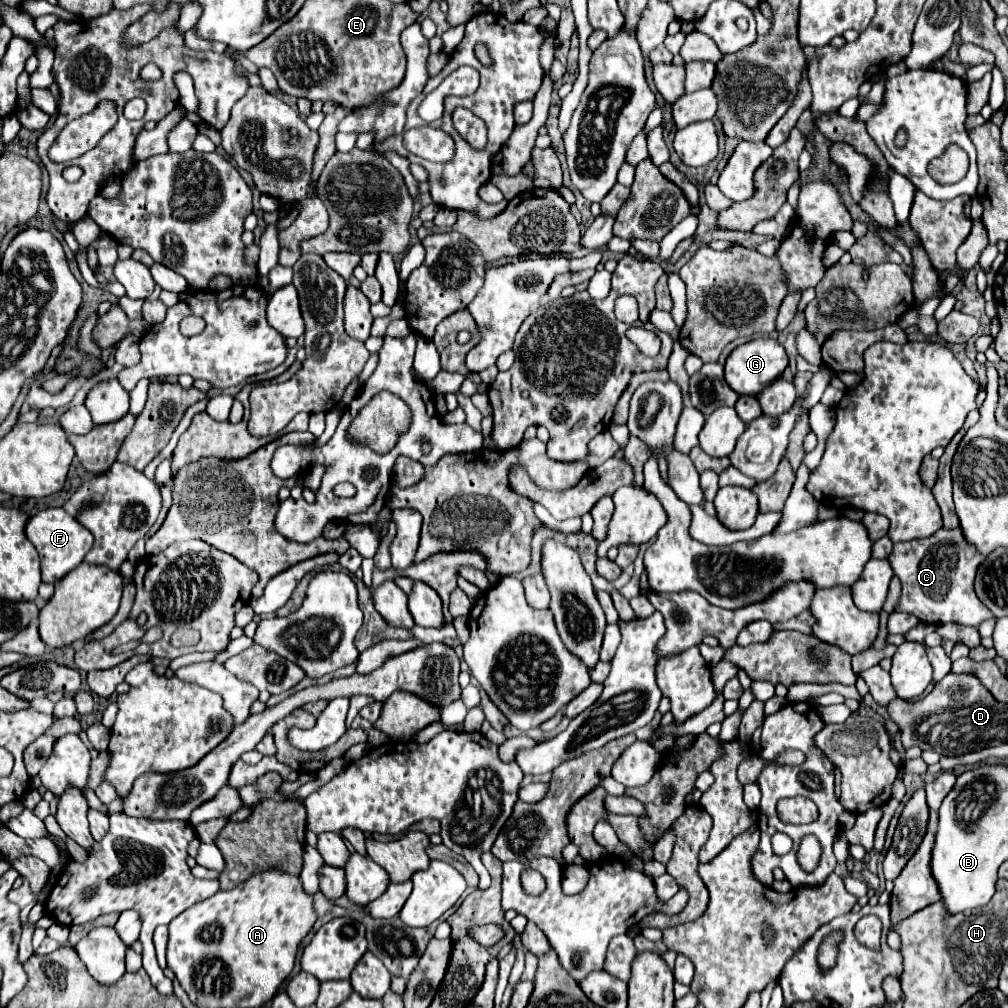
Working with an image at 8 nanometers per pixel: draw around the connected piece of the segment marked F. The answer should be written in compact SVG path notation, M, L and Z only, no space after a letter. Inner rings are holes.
M46 508L36 516L32 516L26 524L26 536L40 554L42 582L50 582L50 584L58 582L62 576L74 570L84 560L84 556L88 554L94 542L92 534L78 520L72 520L72 516L64 512L64 508Z

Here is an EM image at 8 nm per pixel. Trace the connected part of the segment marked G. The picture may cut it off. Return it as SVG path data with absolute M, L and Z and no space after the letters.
M756 338L750 340L742 346L738 346L726 360L724 366L724 378L728 382L728 386L738 392L738 394L760 394L768 384L772 384L774 380L778 380L782 376L782 372L788 366L788 356L784 352L784 346L778 340L770 340L770 338Z

